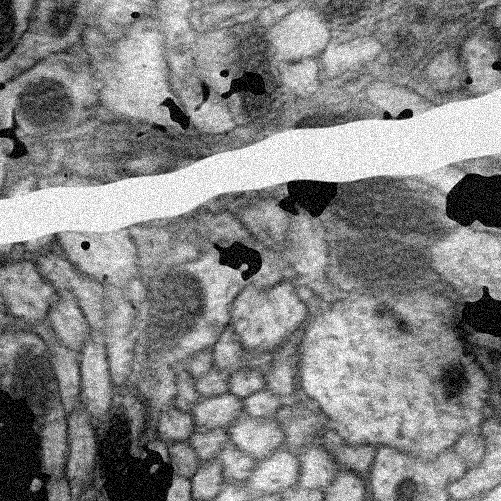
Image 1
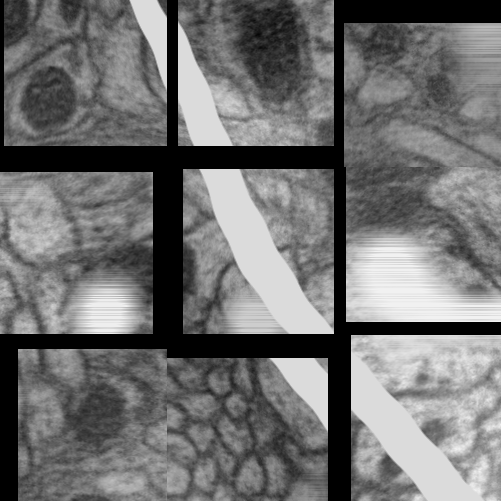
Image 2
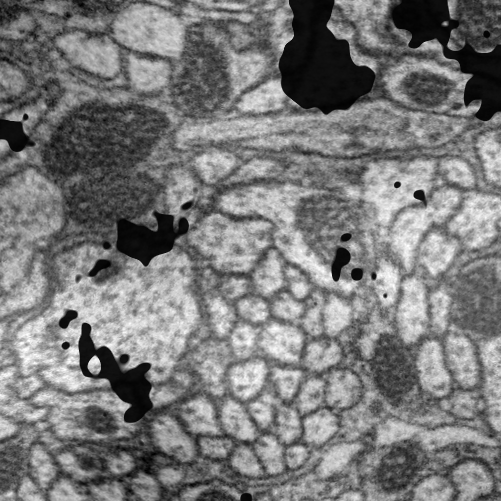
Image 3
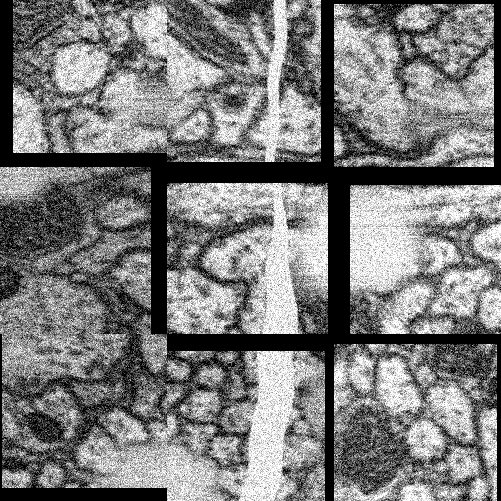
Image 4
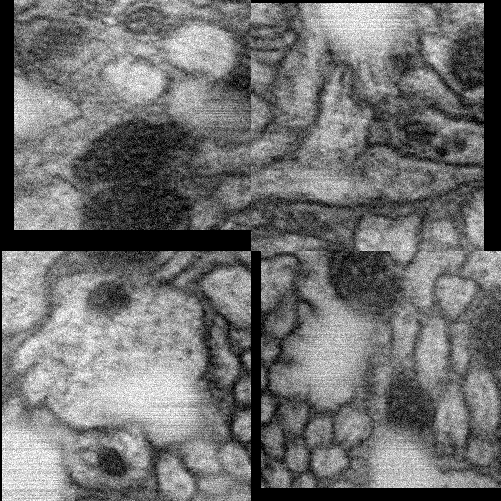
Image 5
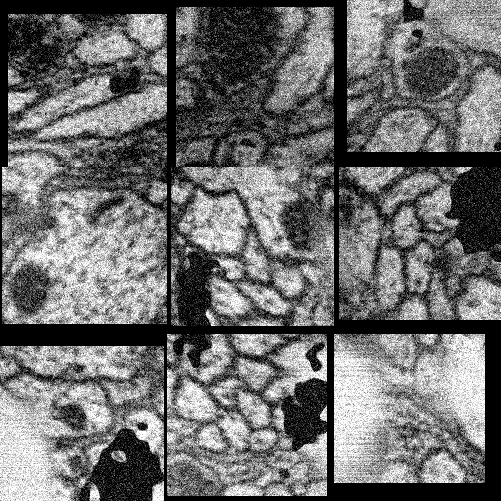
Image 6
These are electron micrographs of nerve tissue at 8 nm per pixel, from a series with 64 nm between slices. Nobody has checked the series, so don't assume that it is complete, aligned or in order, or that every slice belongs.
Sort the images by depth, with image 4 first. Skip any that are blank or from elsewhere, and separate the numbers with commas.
4, 5, 3, 1, 2, 6

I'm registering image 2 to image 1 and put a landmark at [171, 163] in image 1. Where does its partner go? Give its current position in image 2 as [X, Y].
[143, 180]

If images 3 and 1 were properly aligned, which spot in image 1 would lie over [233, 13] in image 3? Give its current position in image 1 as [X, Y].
[231, 28]

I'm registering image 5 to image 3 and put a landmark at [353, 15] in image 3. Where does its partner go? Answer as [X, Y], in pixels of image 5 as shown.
[355, 59]

